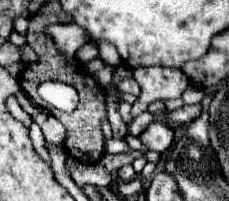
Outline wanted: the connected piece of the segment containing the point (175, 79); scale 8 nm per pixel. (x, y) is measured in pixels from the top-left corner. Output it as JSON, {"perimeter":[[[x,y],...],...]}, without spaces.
{"perimeter":[[[159,65],[139,67],[133,70],[133,77],[140,86],[140,94],[132,105],[132,118],[147,111],[151,101],[177,99],[189,85],[189,79],[181,69],[163,69]]]}

